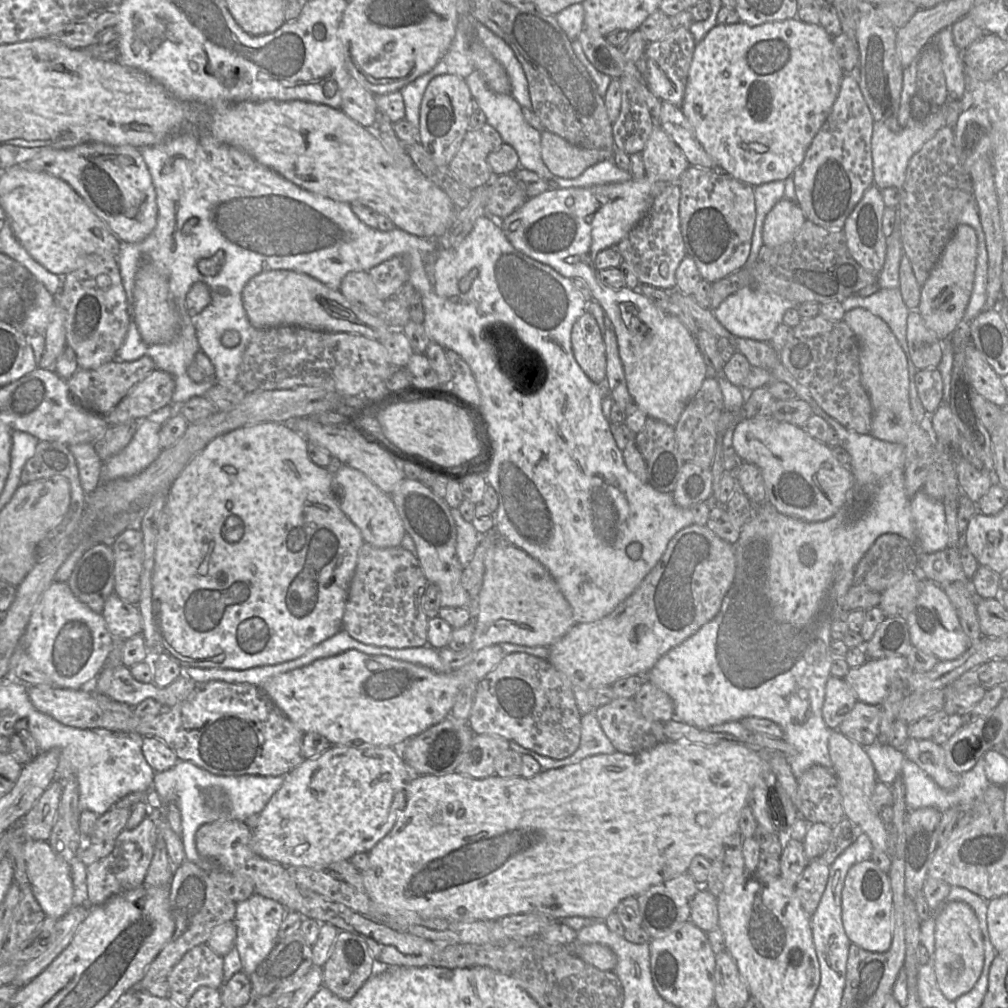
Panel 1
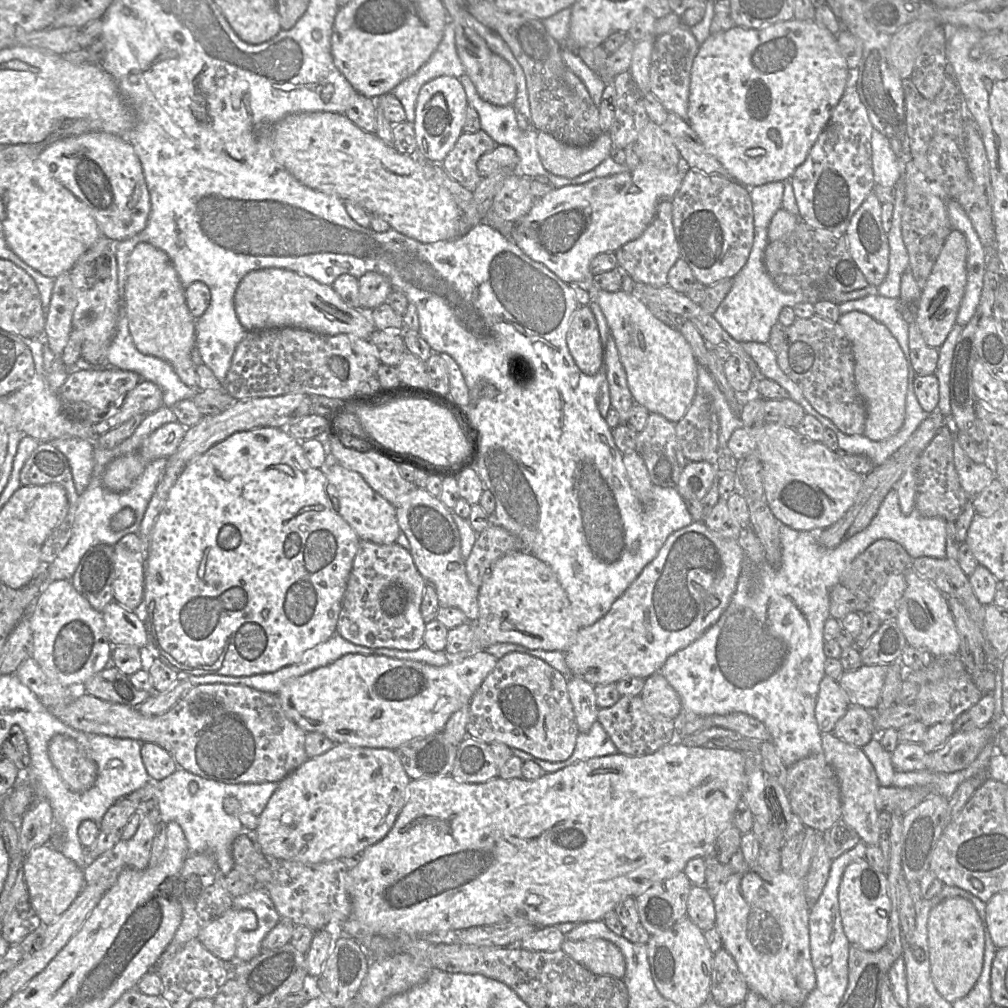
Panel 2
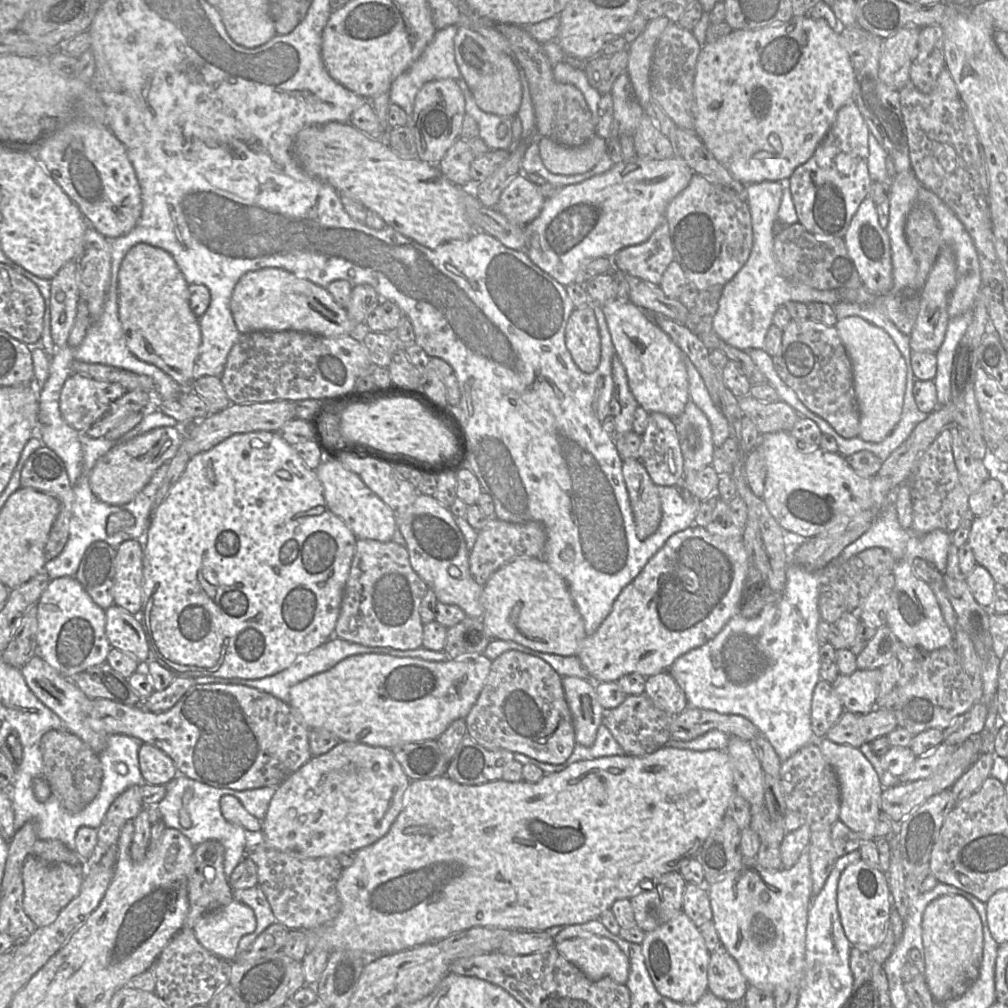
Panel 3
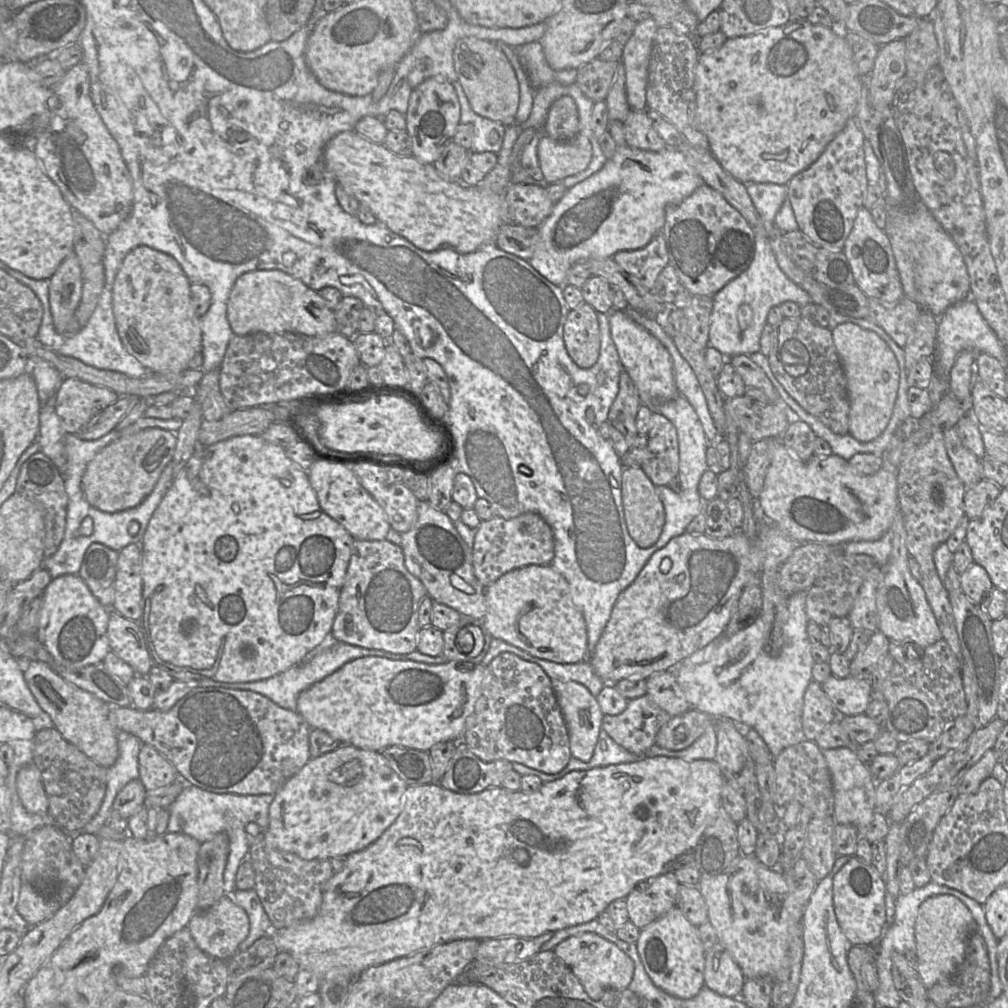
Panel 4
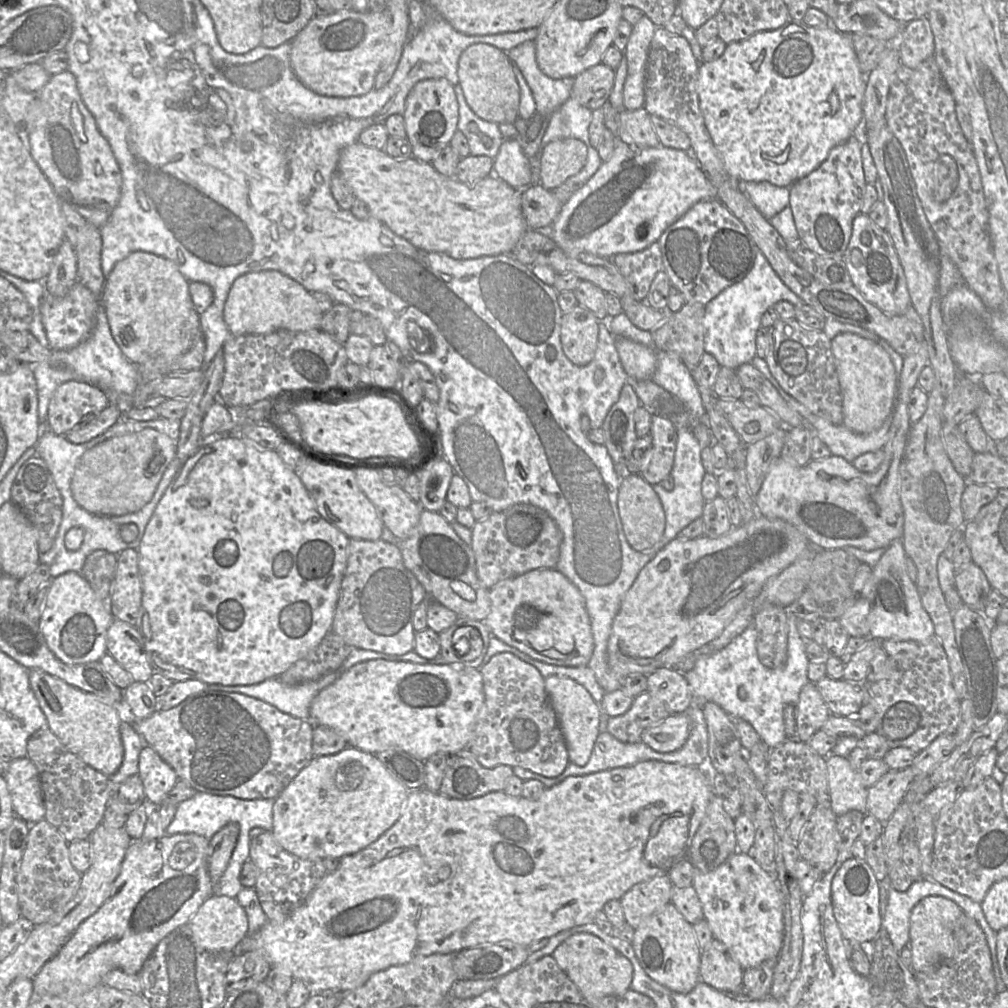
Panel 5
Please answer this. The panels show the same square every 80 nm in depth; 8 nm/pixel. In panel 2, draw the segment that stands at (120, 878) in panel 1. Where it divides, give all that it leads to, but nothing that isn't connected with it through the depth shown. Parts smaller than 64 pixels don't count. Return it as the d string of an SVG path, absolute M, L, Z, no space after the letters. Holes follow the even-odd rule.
M146 812L142 813L138 829L129 840L120 839L115 846L99 857L88 860L83 869L86 884L102 884L110 889L116 882L121 871L126 867L144 870L148 867L152 842L155 835L155 825L150 821Z

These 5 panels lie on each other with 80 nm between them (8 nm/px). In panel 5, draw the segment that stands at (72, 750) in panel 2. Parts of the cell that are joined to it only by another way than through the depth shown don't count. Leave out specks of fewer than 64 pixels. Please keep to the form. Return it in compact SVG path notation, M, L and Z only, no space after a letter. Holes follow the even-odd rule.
M42 727L27 742L27 757L36 766L45 804L44 819L54 826L68 843L90 839L102 823L112 795L110 777L93 769L70 752L50 730Z

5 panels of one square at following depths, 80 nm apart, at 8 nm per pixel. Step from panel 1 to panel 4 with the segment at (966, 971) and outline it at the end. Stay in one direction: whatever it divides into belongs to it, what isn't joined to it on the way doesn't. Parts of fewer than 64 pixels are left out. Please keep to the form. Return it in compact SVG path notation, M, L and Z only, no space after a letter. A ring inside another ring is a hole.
M934 895L919 906L915 922L917 971L927 989L958 970L965 960L967 941L973 932L976 924L970 910L953 895Z

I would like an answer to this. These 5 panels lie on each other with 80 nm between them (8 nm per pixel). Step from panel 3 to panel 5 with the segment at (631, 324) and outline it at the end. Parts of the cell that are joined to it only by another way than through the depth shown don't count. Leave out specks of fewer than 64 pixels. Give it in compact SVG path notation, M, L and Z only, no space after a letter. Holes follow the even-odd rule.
M621 336L615 337L615 346L630 380L651 380L657 367L655 348Z

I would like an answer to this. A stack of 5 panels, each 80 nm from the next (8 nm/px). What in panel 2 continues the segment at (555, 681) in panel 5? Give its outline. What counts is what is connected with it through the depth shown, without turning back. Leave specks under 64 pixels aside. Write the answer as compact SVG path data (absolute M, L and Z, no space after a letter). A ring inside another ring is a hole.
M579 677L567 678L567 690L579 732L587 732L598 718L595 686Z

